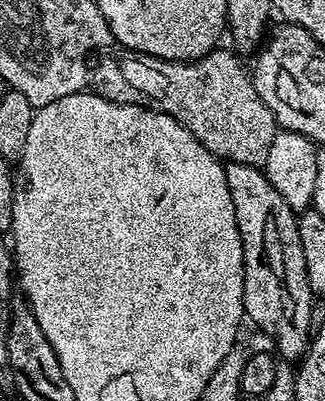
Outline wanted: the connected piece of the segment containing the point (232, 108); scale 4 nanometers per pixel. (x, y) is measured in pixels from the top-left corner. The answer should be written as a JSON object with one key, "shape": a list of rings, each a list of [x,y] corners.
{"shape":[[[216,48],[205,56],[195,58],[192,62],[174,62],[157,56],[142,54],[136,50],[120,49],[120,54],[107,52],[99,63],[94,63],[89,74],[89,86],[94,93],[110,102],[120,102],[130,106],[143,106],[147,110],[156,110],[159,114],[173,116],[177,124],[189,128],[193,136],[214,158],[224,163],[236,162],[262,167],[269,160],[269,147],[277,133],[275,117],[269,112],[269,104],[257,96],[257,88],[251,83],[248,67],[243,67],[240,55],[234,49]]]}

